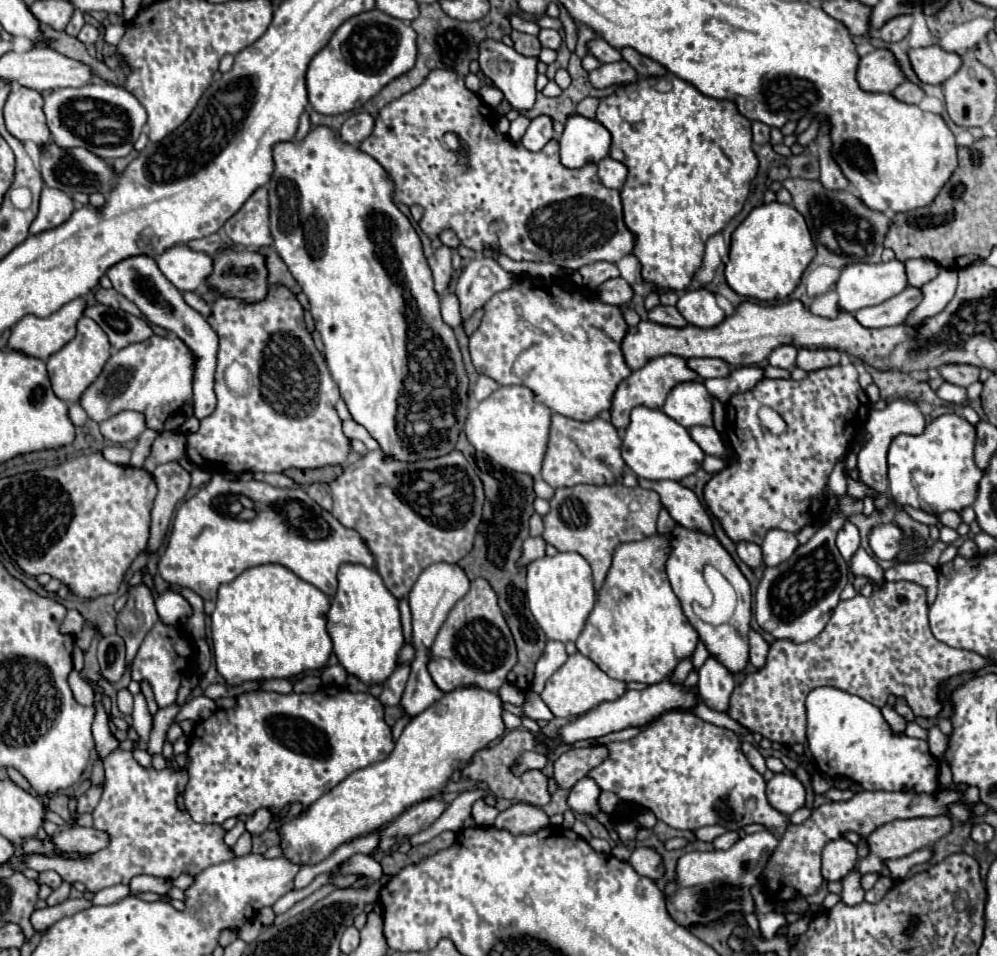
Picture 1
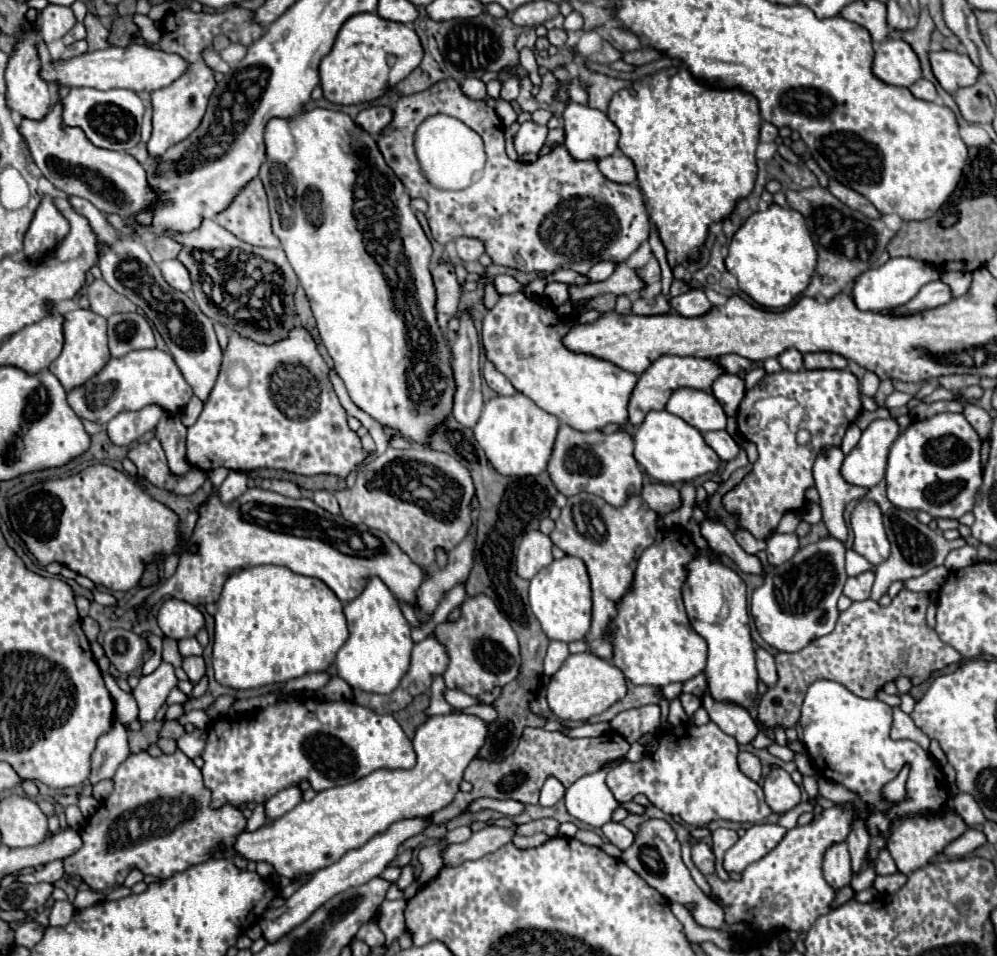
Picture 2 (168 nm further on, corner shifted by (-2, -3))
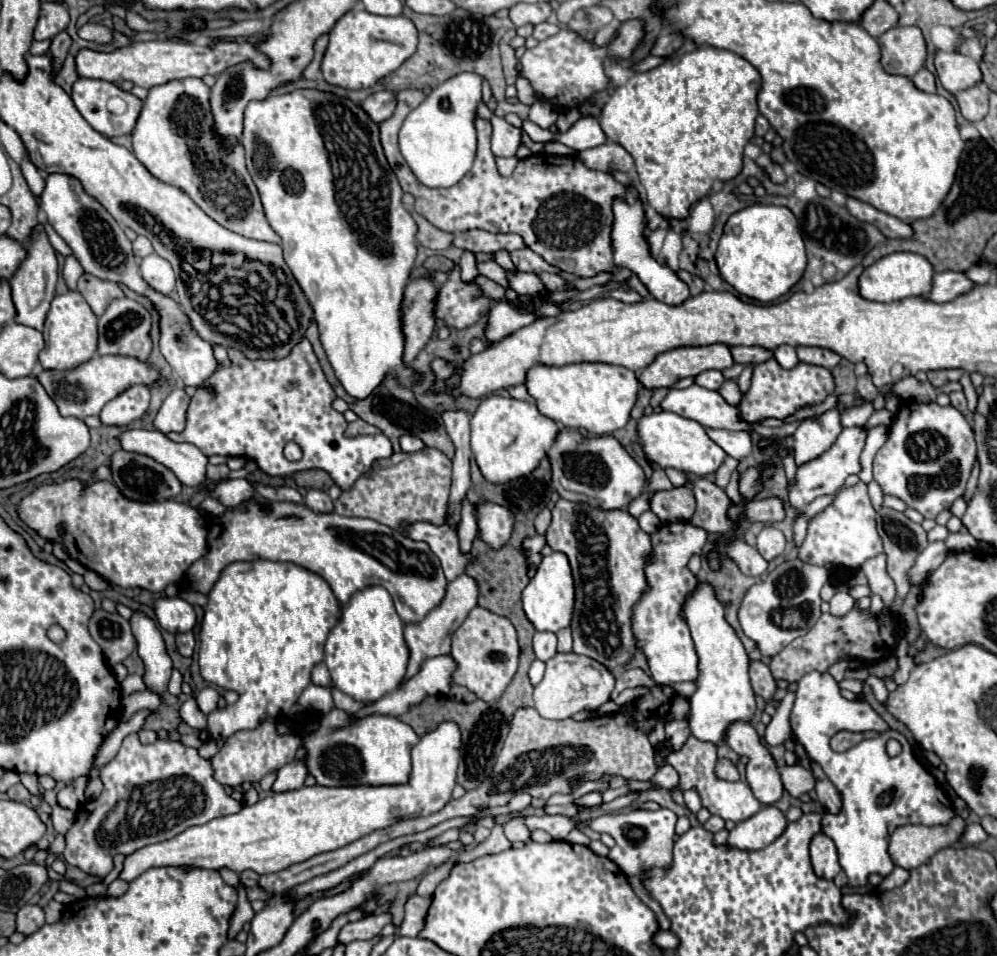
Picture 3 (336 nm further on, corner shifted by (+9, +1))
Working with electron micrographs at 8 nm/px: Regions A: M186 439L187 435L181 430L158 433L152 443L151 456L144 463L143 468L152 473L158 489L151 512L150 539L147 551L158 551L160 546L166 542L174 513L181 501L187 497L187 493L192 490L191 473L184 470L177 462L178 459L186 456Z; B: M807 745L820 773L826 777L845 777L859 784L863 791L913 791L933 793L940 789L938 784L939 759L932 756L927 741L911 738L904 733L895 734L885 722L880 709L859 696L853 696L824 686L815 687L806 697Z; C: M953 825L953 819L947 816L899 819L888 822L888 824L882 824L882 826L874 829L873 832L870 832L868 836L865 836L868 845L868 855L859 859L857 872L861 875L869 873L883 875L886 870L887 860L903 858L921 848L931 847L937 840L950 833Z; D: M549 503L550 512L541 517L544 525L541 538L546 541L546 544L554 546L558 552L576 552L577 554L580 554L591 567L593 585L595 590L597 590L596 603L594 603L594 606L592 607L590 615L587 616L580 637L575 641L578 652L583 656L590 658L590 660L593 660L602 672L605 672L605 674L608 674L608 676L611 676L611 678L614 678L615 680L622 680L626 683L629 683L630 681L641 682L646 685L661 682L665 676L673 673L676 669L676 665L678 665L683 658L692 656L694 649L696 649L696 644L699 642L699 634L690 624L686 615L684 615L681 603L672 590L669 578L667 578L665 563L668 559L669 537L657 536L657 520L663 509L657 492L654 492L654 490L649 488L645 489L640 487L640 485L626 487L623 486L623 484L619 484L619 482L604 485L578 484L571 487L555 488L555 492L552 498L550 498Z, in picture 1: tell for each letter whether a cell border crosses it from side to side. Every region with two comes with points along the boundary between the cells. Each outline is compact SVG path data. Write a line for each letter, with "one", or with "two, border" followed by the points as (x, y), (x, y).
A: two, border (176, 461), (160, 463), (153, 472)
B: one
C: one
D: two, border (656, 535), (619, 544), (613, 550), (599, 591)

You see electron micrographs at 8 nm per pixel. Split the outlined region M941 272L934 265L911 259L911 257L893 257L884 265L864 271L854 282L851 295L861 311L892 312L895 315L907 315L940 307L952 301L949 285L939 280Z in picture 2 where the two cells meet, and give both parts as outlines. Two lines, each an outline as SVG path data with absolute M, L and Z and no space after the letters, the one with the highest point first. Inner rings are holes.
M893 257L881 267L875 265L869 271L861 273L853 284L851 295L857 309L861 311L891 312L892 309L905 305L916 297L924 285L939 280L940 275L941 272L926 261L911 257Z
M936 280L924 285L916 297L905 305L892 309L891 312L895 315L918 313L940 307L940 305L949 303L952 299L953 295L949 285L944 284L942 280Z

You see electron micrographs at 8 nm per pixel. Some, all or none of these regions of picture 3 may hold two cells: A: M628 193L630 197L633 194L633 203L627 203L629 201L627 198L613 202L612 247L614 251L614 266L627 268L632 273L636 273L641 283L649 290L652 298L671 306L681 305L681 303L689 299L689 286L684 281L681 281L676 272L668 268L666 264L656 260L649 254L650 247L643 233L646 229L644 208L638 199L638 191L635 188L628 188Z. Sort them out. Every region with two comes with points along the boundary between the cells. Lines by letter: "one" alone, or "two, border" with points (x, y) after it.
A: one

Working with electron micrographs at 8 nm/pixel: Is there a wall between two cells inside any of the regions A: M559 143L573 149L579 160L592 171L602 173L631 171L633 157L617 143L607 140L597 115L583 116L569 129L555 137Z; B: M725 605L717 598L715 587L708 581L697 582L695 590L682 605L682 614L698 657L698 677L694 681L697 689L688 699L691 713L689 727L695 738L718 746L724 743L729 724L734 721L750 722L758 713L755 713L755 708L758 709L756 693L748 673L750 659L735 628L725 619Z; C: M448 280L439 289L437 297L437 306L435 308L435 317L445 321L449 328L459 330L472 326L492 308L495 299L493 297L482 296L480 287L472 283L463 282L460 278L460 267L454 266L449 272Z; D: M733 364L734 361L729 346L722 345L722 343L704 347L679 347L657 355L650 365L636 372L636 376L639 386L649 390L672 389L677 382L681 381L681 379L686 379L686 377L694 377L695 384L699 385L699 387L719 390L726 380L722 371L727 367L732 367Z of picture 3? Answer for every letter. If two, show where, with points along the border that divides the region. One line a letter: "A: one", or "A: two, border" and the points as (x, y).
A: two, border (608, 140), (602, 144), (584, 148), (577, 154)
B: one
C: one
D: two, border (721, 371), (711, 368), (694, 377)

